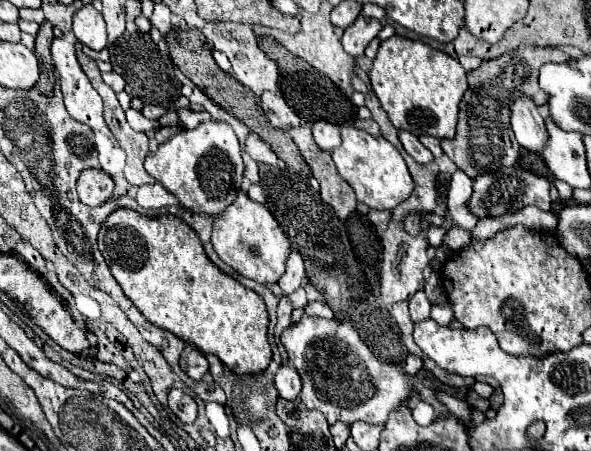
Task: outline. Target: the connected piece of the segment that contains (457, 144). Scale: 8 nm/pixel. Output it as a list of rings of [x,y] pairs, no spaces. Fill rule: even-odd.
[[[525,48],[499,56],[497,60],[483,62],[477,70],[469,70],[469,88],[459,104],[457,134],[453,140],[443,140],[445,154],[461,168],[469,178],[479,174],[497,172],[503,166],[513,166],[519,158],[519,144],[509,124],[509,104],[517,98],[531,98],[537,106],[547,104],[545,92],[541,92],[537,76],[545,62],[563,62],[569,56],[557,48]]]

